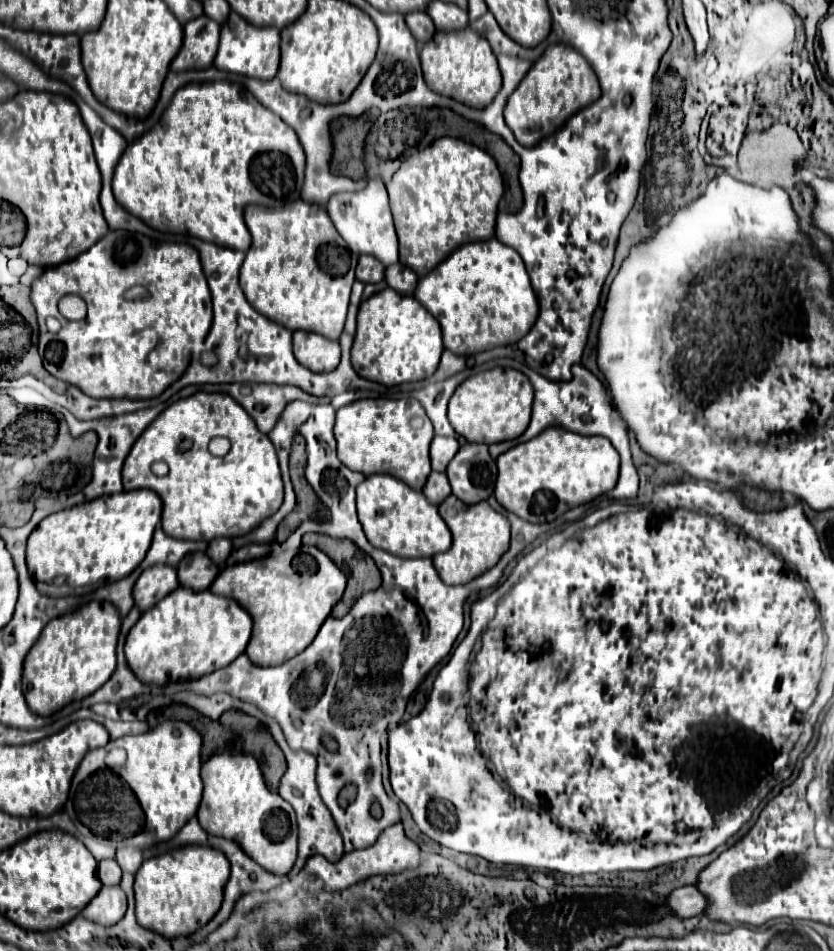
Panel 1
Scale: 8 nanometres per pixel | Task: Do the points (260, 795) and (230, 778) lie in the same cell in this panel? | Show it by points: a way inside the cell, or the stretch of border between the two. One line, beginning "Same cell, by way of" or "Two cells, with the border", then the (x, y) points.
Same cell, by way of (247, 794)

